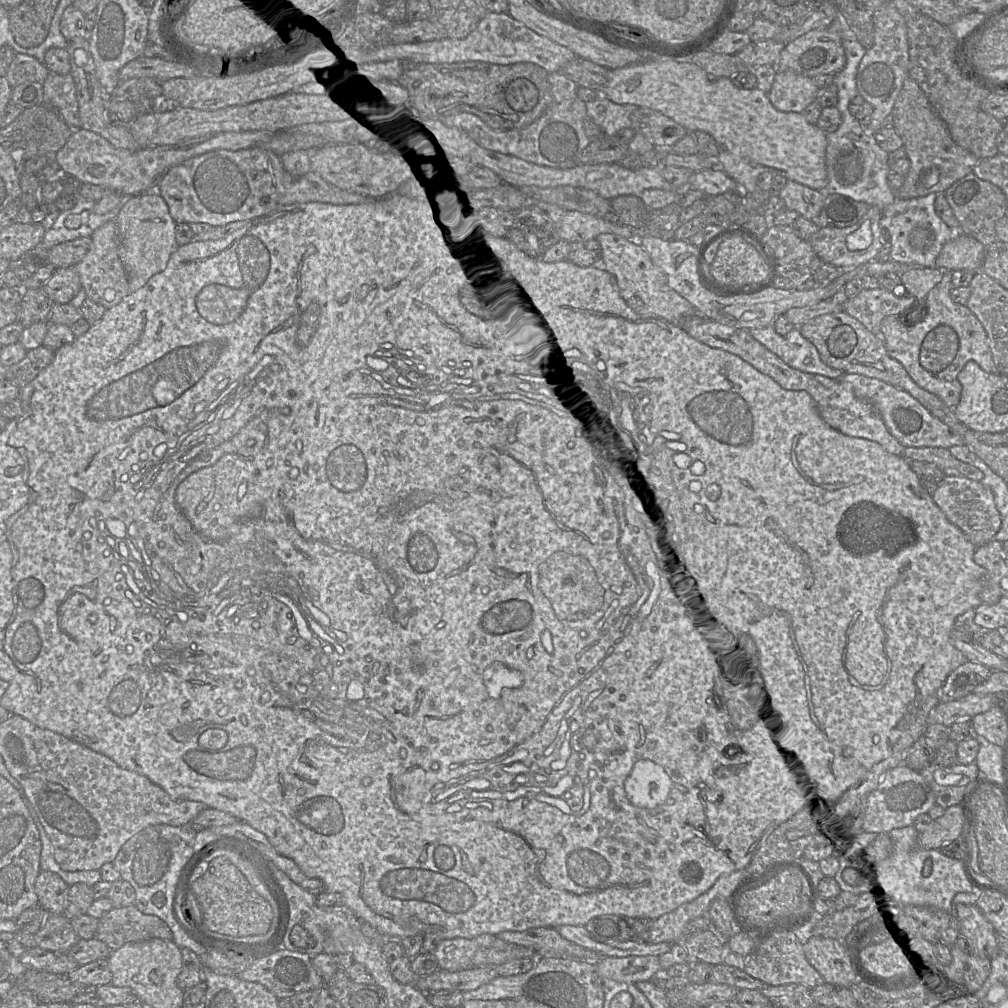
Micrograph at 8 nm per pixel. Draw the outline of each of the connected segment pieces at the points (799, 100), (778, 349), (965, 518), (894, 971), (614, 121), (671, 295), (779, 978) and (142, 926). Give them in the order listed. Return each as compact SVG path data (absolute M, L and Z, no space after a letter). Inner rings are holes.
M794 70L777 71L768 97L777 110L802 113L815 100L818 89L813 77Z
M773 326L749 330L751 336L778 356L788 366L803 372L839 378L844 372L825 365L816 347L804 338L799 328L785 336L779 335Z
M945 476L932 494L932 499L947 520L956 526L975 548L990 542L1001 528L1001 516L994 496L991 490L979 481Z
M898 942L878 944L861 952L866 971L880 980L905 981L911 978L916 967L906 948Z
M598 92L598 97L586 103L587 117L602 130L603 136L613 136L619 130L631 127L631 115L638 108L632 104L616 104Z
M603 233L596 239L601 246L599 264L614 276L619 294L634 312L679 325L683 318L696 313L695 308L684 297L668 286L663 271L652 262L635 237L627 239L617 234Z
M777 931L758 943L745 959L744 971L766 985L800 984L813 989L825 983L823 977L807 961L803 952L803 936L794 931Z
M135 905L113 908L99 919L95 938L105 943L111 951L121 948L129 942L139 942L152 938L173 940L168 925L159 917L142 913Z

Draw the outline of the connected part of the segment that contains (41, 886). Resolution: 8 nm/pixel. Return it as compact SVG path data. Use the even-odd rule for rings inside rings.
M41 870L34 884L38 905L47 914L64 914L69 887L58 874Z

